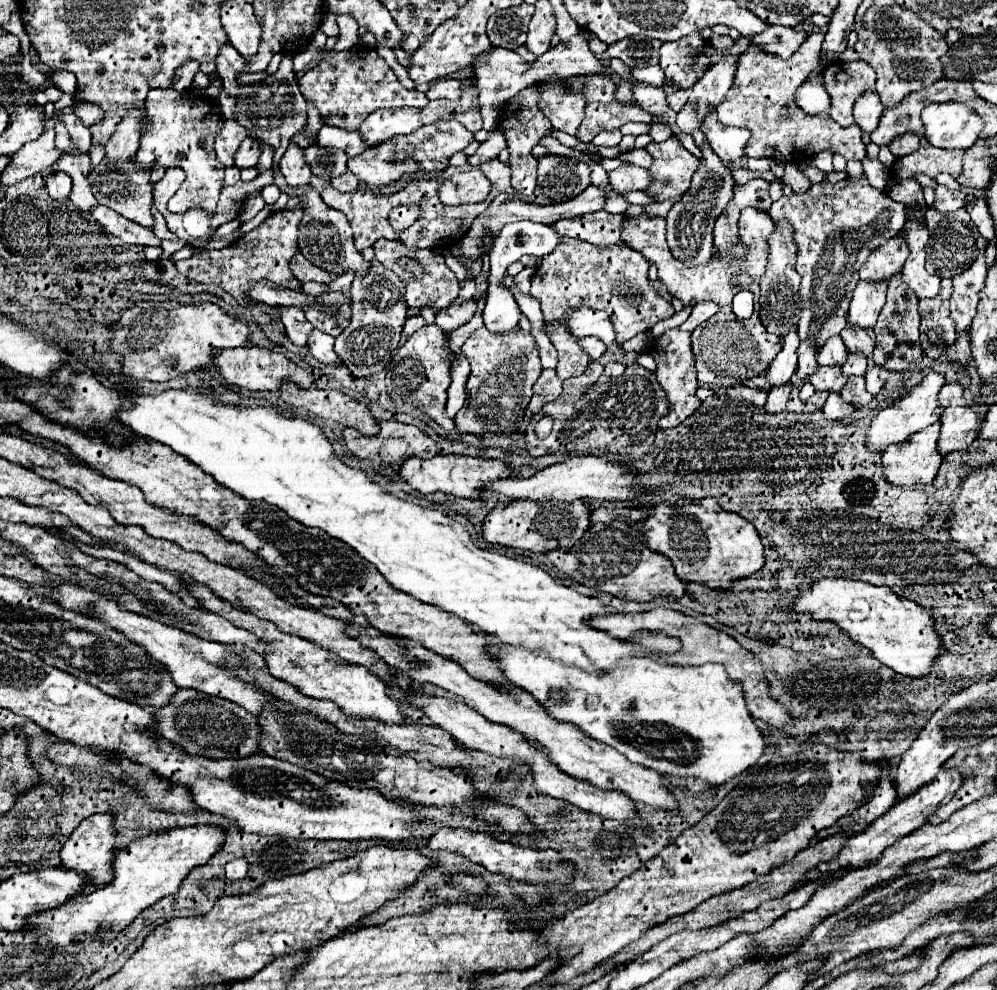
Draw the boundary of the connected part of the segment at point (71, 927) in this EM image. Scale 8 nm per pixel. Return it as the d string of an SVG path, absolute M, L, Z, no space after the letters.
M195 824L171 830L155 830L129 844L129 850L119 850L115 856L115 878L107 886L97 888L87 896L75 896L55 910L35 916L35 934L39 948L67 946L75 938L83 940L89 934L111 942L125 926L129 926L139 912L153 906L157 900L179 890L183 878L197 866L207 864L225 844L227 830L219 824Z

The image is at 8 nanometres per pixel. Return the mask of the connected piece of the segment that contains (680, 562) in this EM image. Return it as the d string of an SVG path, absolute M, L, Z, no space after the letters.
M673 496L669 502L655 506L653 514L643 522L647 546L669 556L683 582L701 582L711 590L729 590L731 582L749 578L763 568L763 544L751 522L721 510L715 498L699 502Z

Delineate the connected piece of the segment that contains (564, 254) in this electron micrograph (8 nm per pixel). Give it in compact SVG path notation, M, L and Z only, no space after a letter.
M565 238L559 246L547 254L535 272L531 282L531 296L539 298L545 322L565 322L565 308L589 306L607 312L615 326L615 334L621 334L621 344L639 332L651 330L659 320L675 314L673 306L653 292L647 280L649 262L625 244L593 246L575 238Z

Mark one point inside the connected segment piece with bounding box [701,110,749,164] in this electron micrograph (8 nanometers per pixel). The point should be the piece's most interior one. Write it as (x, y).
(728, 143)

